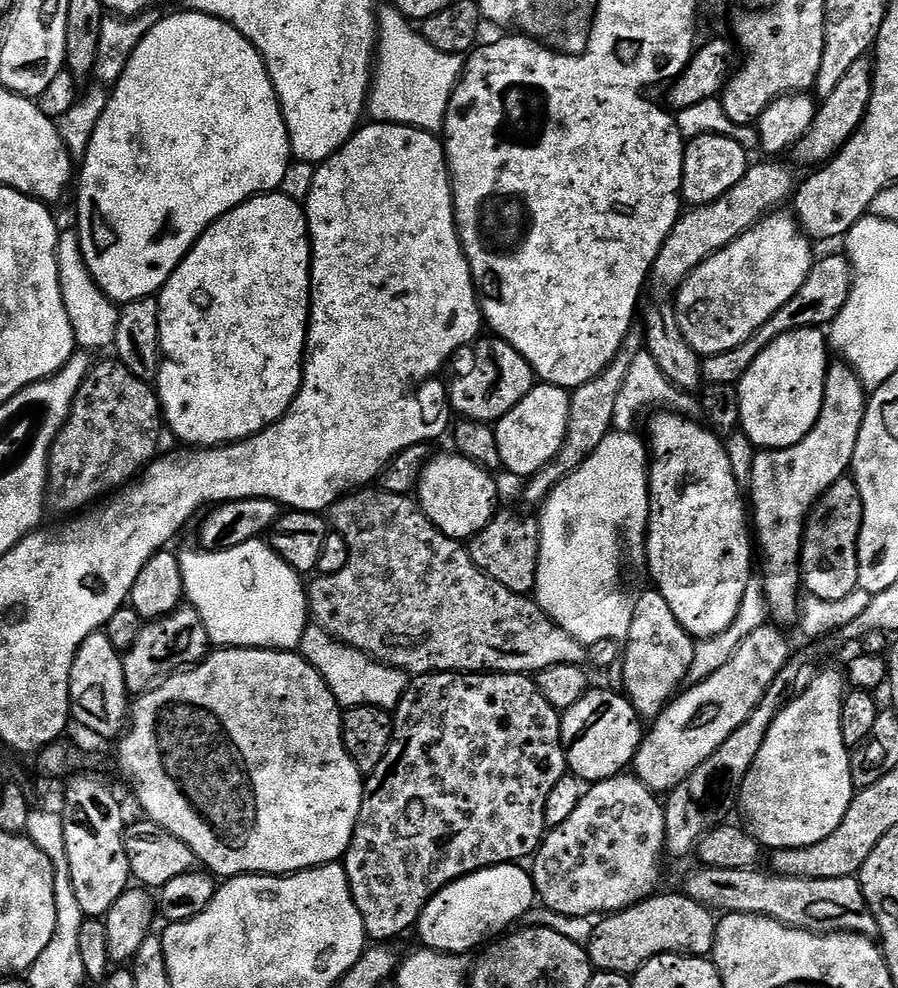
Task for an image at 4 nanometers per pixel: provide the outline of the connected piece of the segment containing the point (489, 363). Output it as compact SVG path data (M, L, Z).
M495 334L486 336L477 339L471 345L472 357L469 358L468 365L461 370L460 377L450 384L450 403L453 413L465 421L495 425L496 421L501 420L506 414L510 414L510 410L514 410L514 406L518 406L518 402L522 402L522 398L526 398L526 394L530 394L530 390L538 383L538 377L533 372L530 362L526 362L526 358L522 358L522 354L518 354L518 350L514 350L514 346L510 346Z

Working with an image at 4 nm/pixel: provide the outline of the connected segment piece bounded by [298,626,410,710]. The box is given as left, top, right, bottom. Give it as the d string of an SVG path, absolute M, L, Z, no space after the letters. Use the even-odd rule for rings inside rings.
M309 626L300 639L298 652L320 674L334 694L337 704L345 709L360 708L364 704L372 708L395 709L410 683L409 673L401 672L399 668L389 668L379 660L373 660L364 652L359 652L357 648L350 648L347 644L332 639L323 628Z

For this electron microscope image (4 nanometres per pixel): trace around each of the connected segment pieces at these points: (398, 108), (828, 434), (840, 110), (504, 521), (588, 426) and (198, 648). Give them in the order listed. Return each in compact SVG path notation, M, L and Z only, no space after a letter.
M391 6L378 12L378 39L374 57L374 79L368 94L366 112L381 124L404 124L424 132L439 133L444 126L450 98L460 75L464 73L464 56L451 56L434 50L409 20Z
M843 362L833 363L827 372L822 410L810 434L792 447L755 453L748 483L749 501L808 500L813 507L822 493L851 469L857 445L852 444L852 436L860 433L866 408L866 390L856 372Z
M868 58L854 62L854 66L850 66L850 70L842 74L842 82L838 82L834 94L823 97L822 103L817 107L812 128L796 144L794 155L798 163L823 166L851 139L867 114L871 100L872 77L873 61Z
M497 511L478 535L466 544L470 558L491 580L506 586L506 590L528 596L536 587L536 567L540 561L540 525L528 516L516 512Z
M638 328L632 329L628 333L627 338L623 340L620 352L608 364L608 367L590 382L584 383L583 386L576 388L571 393L569 397L571 406L567 420L566 438L554 459L546 466L539 468L525 483L528 484L524 488L524 500L526 503L536 504L535 506L543 505L544 500L554 490L554 486L558 482L562 482L574 470L578 470L578 466L582 466L582 462L586 462L586 458L590 458L590 454L594 454L594 450L598 450L598 446L602 446L605 437L613 429L614 406L617 405L622 382L625 381L634 356L643 349L643 346L643 331Z
M181 606L175 608L170 615L161 616L159 620L149 620L143 625L137 640L122 656L128 691L143 694L168 677L196 667L209 652L210 641L198 610Z

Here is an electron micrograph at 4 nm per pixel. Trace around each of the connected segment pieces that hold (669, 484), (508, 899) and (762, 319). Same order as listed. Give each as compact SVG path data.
M660 410L648 424L646 444L650 449L650 463L648 466L648 523L646 525L646 541L648 540L648 572L652 575L655 591L670 602L670 610L674 610L674 618L687 630L689 636L697 641L708 640L713 636L729 630L738 618L739 607L745 604L748 583L752 580L752 556L754 560L754 540L750 535L750 516L746 511L746 502L740 498L742 485L735 480L731 470L730 458L727 456L725 441L720 439L703 423L695 424L692 418L684 414L677 414L672 410Z
M516 862L495 864L468 876L459 876L447 884L441 892L430 898L414 925L414 932L420 935L424 943L421 945L433 952L467 957L468 952L475 953L483 949L488 941L511 929L514 926L512 924L528 913L538 900L532 875L523 868Z
M777 210L759 220L749 232L730 242L730 246L706 258L706 262L697 266L675 292L674 309L681 334L701 357L721 355L726 350L734 350L734 346L742 346L742 342L753 336L775 312L782 310L782 306L798 294L802 282L806 282L804 268L812 268L814 252L804 252L809 237L789 213L788 216L784 210Z

